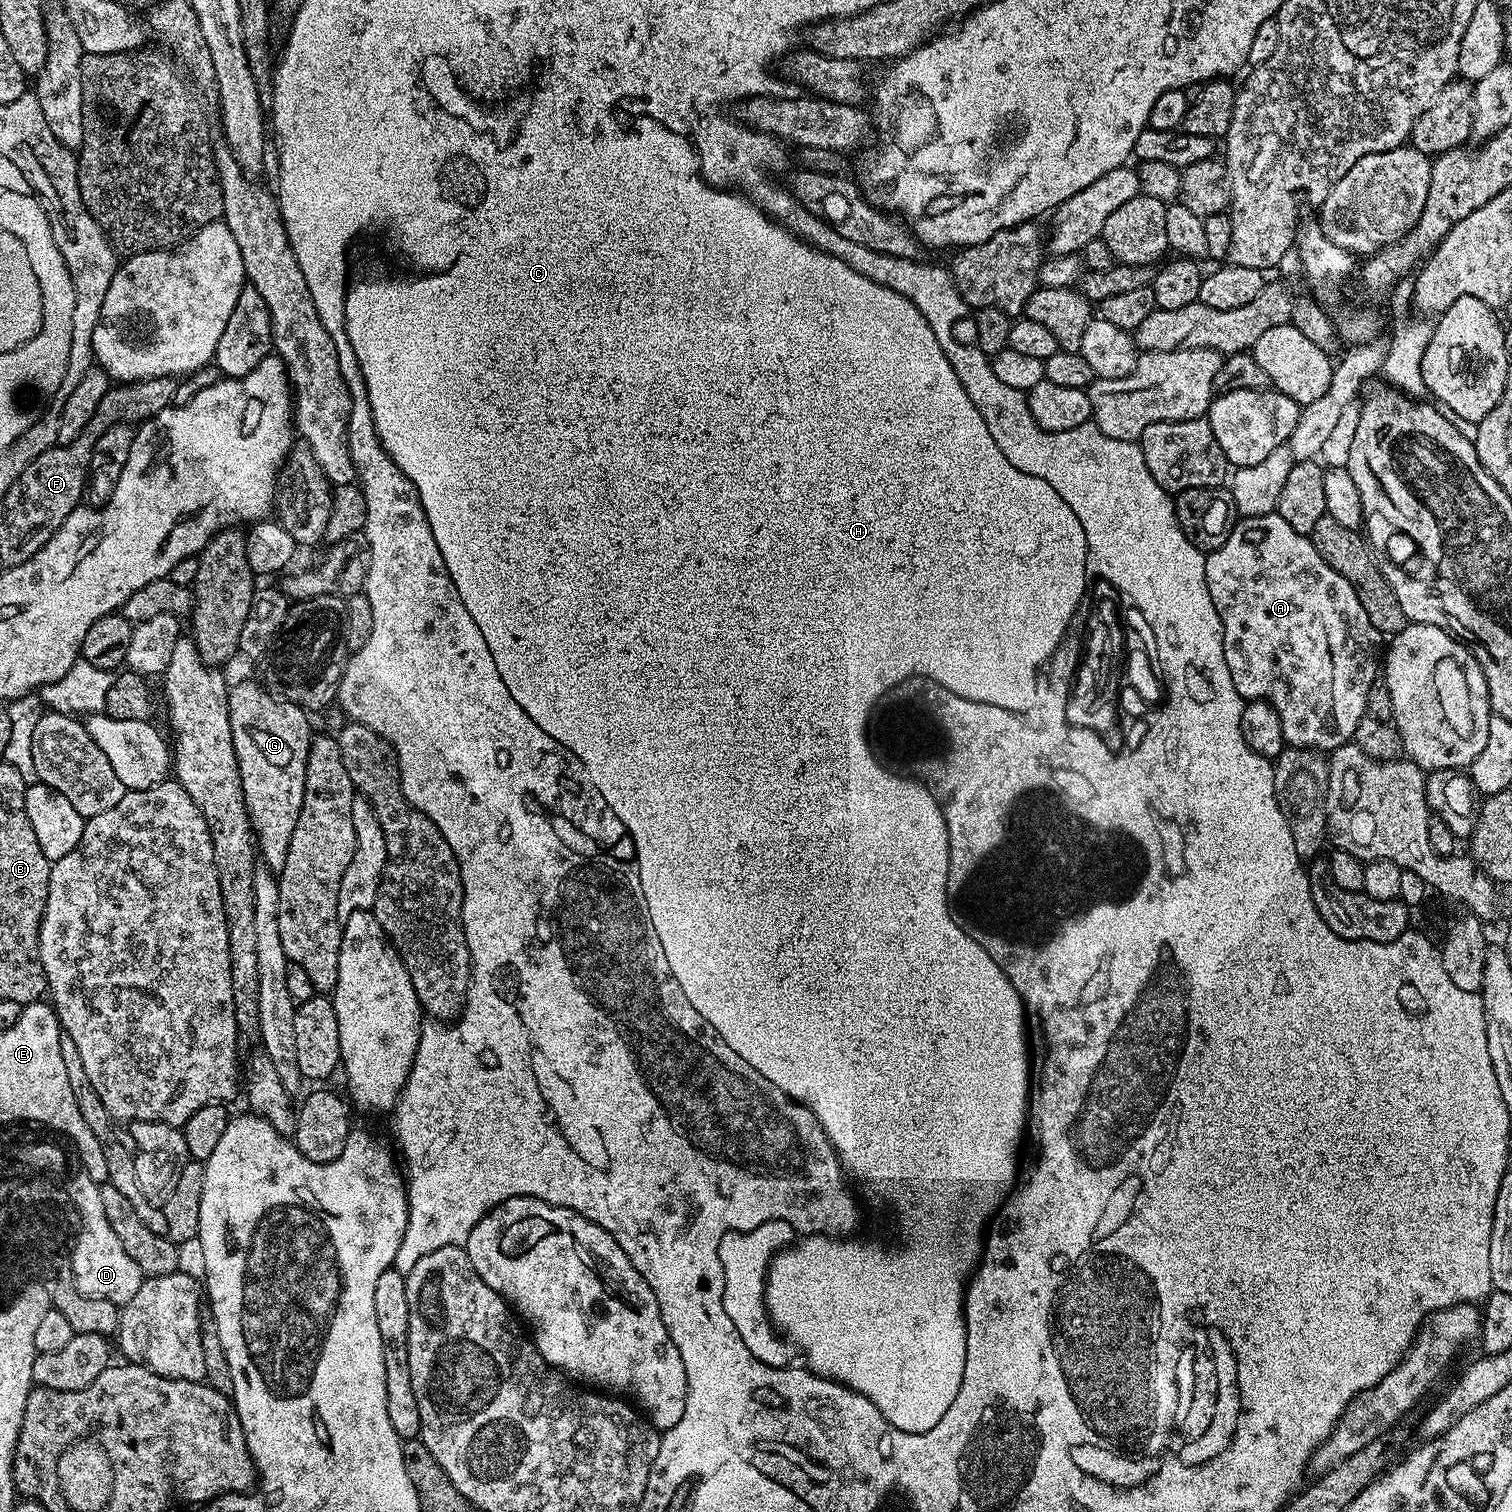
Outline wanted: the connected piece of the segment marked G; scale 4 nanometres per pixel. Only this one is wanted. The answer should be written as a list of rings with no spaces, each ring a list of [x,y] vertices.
[[[263,683],[231,685],[228,693],[228,713],[234,750],[240,767],[244,801],[252,823],[254,843],[258,849],[263,867],[272,874],[278,874],[286,866],[286,854],[290,850],[290,838],[294,826],[298,826],[298,814],[302,810],[302,798],[306,786],[306,762],[308,751],[314,739],[314,731],[308,725],[309,713],[294,702],[279,700],[271,696]]]

